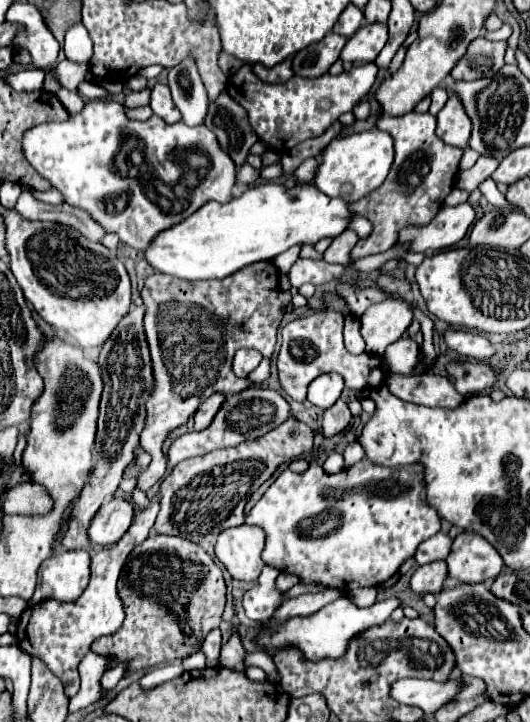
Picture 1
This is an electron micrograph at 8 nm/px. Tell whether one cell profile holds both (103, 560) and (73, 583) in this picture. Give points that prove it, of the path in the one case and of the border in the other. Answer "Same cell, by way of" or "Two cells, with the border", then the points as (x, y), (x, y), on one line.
Two cells, with the border (30, 604), (38, 604), (48, 599), (55, 599), (61, 602), (76, 601), (86, 590), (91, 577), (92, 551)

